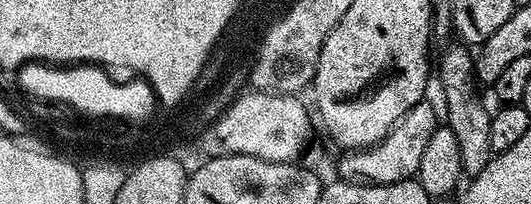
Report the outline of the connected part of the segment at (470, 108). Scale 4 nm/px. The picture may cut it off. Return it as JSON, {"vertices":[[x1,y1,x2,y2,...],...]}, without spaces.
{"vertices":[[463,43,461,45,451,45,444,53,443,58,439,61,439,77,443,80,443,89,447,92,447,119,450,129,457,135,457,143,461,147,461,157,464,166,469,167,472,174,481,172,485,166,489,164,493,156,491,148,491,118,492,110,483,106,481,98,475,94,475,85,477,86,477,78,475,74,475,57,470,53,468,46]]}

